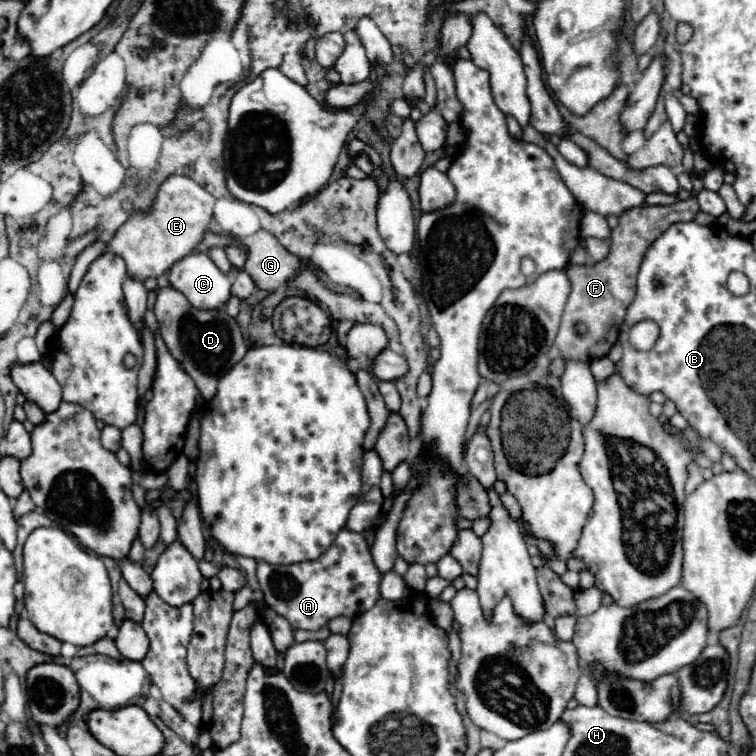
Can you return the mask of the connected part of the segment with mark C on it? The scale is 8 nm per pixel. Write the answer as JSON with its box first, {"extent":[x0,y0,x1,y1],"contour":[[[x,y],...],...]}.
{"extent":[169,252,231,308],"contour":[[[193,252],[173,264],[169,284],[177,288],[193,308],[225,308],[231,296],[231,282],[203,252]]]}

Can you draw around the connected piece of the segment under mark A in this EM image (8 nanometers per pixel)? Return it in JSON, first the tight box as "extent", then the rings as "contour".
{"extent":[257,528,381,630],"contour":[[[347,528],[337,534],[335,542],[325,554],[321,554],[321,558],[289,566],[259,562],[257,578],[265,604],[279,616],[285,616],[293,630],[319,630],[337,616],[357,618],[361,612],[373,608],[373,604],[381,598],[381,572],[373,564],[369,544],[363,534],[349,532]]]}

